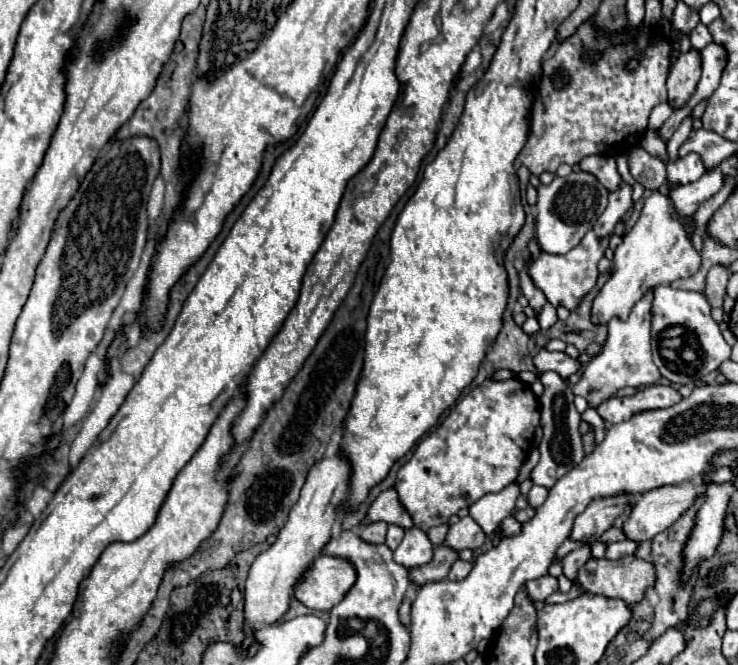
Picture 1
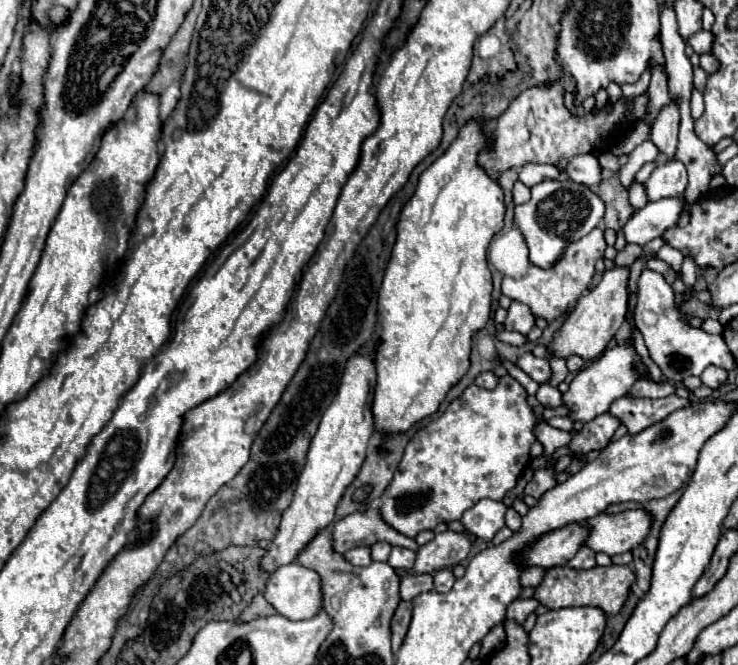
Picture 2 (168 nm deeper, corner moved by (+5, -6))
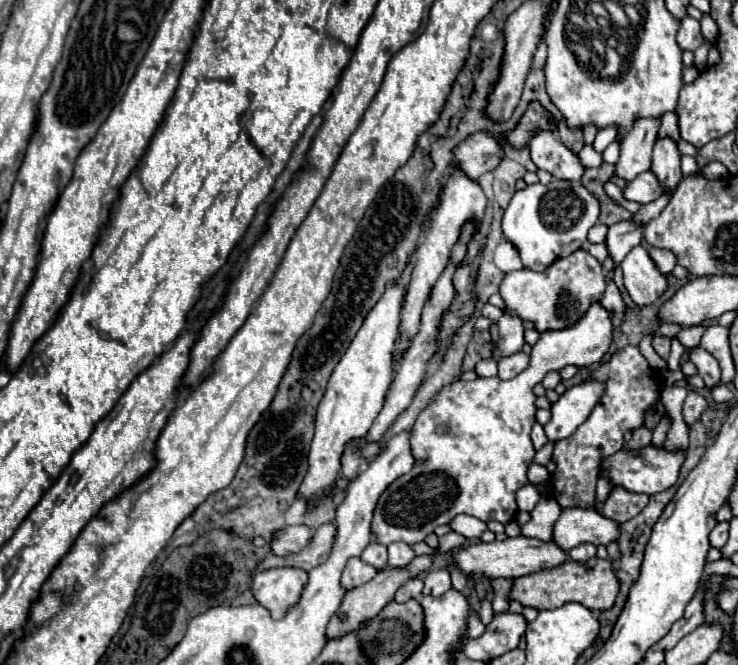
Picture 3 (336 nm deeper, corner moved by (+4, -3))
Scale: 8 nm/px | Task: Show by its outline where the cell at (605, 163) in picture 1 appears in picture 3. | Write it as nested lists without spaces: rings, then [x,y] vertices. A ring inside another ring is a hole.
[[[542,130],[534,132],[530,138],[530,154],[532,162],[550,172],[558,180],[580,180],[584,174],[584,166],[580,164],[578,156],[572,154],[554,132]]]

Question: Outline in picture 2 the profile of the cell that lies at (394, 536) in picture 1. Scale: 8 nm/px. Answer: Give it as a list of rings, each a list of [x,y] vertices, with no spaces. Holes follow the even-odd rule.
[[[375,543],[371,547],[371,557],[373,557],[373,561],[387,561],[389,559],[389,551],[391,551],[389,543]]]

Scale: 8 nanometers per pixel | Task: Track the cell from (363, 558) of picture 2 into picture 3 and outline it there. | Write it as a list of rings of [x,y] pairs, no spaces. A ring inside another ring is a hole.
[[[350,558],[346,568],[344,568],[344,572],[342,572],[340,584],[342,584],[344,590],[352,590],[356,586],[362,586],[362,584],[370,582],[376,576],[376,572],[378,572],[376,568],[372,568],[370,564],[362,562],[360,558]]]

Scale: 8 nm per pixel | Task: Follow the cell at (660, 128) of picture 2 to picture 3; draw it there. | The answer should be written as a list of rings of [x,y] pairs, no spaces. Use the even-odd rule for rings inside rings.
[[[668,138],[656,140],[650,172],[654,172],[654,176],[658,178],[658,182],[664,188],[664,192],[672,192],[678,186],[678,182],[682,178],[680,152],[672,140],[668,140]]]

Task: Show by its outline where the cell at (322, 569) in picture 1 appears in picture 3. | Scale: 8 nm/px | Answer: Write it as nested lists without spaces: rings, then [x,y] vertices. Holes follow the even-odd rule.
[[[272,568],[258,572],[252,580],[252,594],[272,618],[282,618],[286,610],[298,602],[308,574],[300,568]]]

